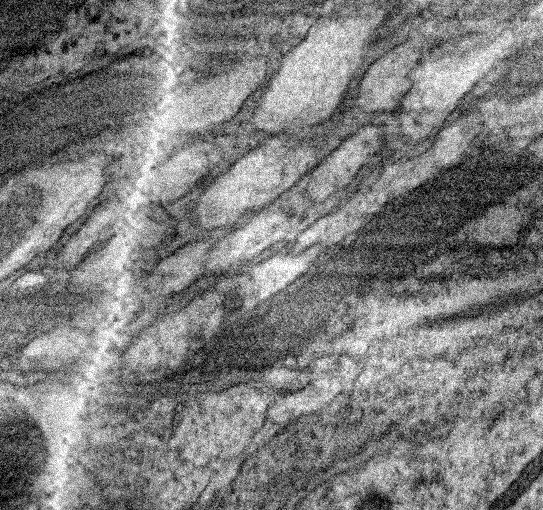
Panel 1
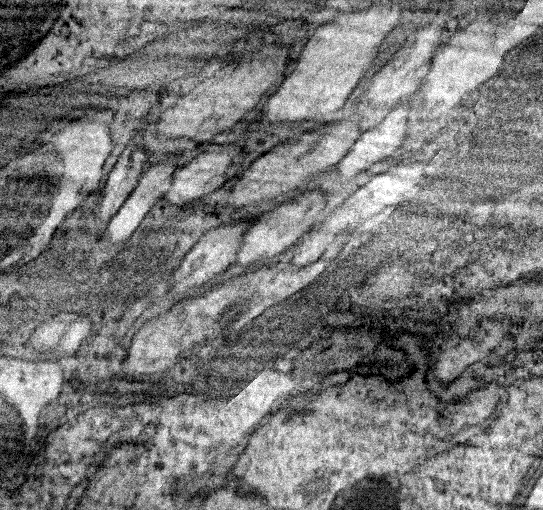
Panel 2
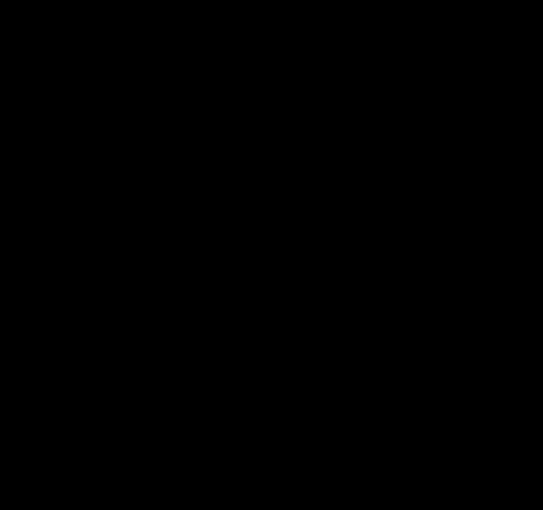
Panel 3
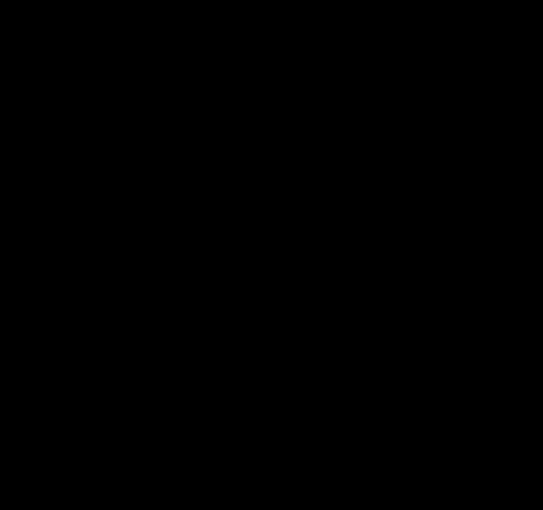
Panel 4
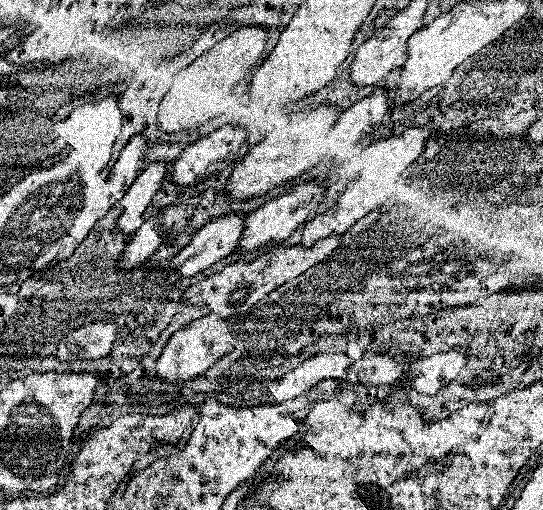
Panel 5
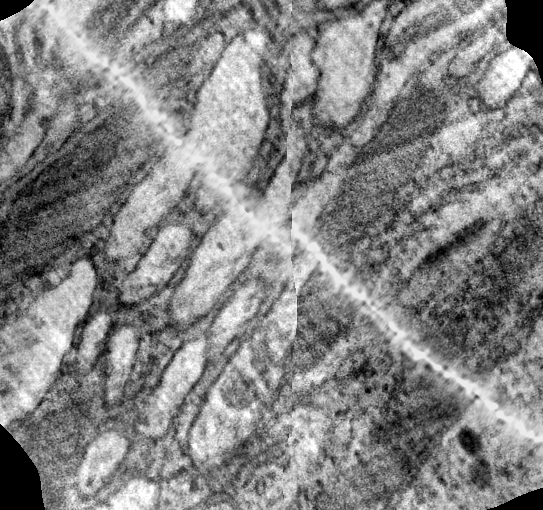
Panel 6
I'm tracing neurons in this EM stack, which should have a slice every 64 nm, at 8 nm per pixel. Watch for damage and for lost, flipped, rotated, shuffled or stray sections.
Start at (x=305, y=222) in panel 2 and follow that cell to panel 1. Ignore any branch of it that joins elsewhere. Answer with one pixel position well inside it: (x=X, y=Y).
(x=267, y=230)

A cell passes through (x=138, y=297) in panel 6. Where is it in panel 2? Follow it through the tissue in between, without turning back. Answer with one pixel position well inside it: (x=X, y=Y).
(x=209, y=171)

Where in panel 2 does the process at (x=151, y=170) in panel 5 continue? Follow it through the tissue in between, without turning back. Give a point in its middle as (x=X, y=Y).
(x=158, y=182)

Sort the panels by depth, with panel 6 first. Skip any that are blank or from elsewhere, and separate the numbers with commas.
6, 1, 5, 2

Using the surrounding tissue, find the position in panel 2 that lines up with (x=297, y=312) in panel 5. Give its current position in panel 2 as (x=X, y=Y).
(x=285, y=336)

